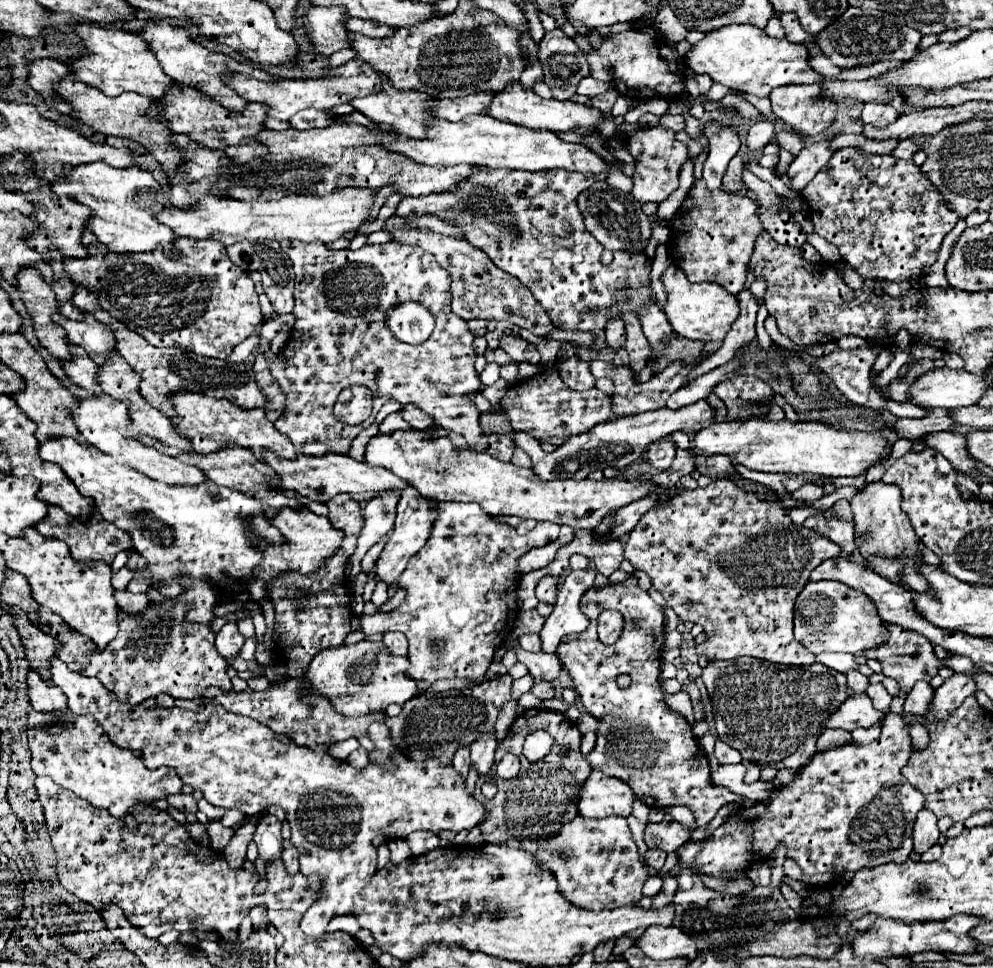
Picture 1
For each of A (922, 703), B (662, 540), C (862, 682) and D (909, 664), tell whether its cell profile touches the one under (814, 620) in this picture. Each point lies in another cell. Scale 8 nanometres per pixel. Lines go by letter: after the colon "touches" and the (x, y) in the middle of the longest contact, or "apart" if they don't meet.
A: apart
B: touches (793, 624)
C: apart
D: touches (881, 644)

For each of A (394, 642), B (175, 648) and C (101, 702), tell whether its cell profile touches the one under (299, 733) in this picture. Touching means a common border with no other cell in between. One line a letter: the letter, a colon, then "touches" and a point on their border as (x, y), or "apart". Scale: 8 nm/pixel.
A: apart
B: touches (216, 688)
C: touches (244, 715)

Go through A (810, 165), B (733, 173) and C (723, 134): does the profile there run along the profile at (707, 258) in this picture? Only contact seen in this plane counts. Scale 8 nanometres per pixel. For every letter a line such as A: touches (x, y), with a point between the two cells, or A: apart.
A: apart
B: touches (729, 191)
C: touches (707, 186)

